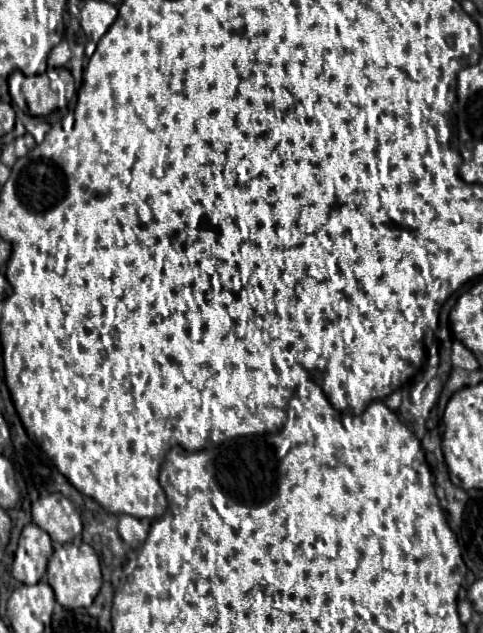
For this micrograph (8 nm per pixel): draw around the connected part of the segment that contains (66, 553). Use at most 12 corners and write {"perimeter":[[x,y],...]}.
{"perimeter":[[57,545],[47,579],[65,609],[89,607],[101,589],[95,549]]}

